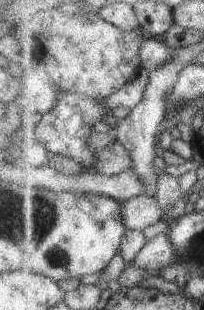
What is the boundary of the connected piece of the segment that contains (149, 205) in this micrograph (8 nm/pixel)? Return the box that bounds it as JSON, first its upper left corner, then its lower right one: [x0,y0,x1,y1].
[120,195,164,230]

